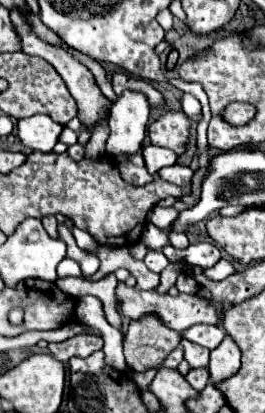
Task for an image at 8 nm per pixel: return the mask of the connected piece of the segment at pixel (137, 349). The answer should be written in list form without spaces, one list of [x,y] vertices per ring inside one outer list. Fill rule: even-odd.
[[[143,317],[143,321],[129,323],[125,333],[125,361],[133,371],[147,371],[159,367],[161,361],[179,345],[181,335],[165,329],[157,317]]]

